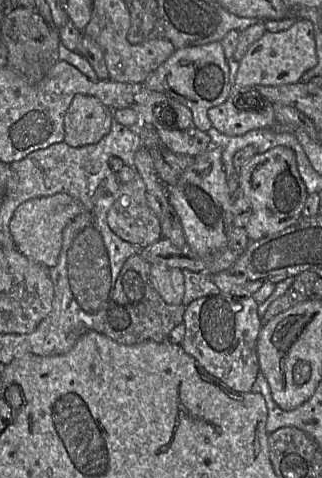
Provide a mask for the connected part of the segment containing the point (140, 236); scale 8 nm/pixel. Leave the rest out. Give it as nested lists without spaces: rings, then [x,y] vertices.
[[[136,174],[132,180],[121,183],[118,196],[107,214],[110,229],[122,240],[127,241],[139,249],[161,239],[161,227],[158,218],[150,209],[146,199],[146,187]]]

